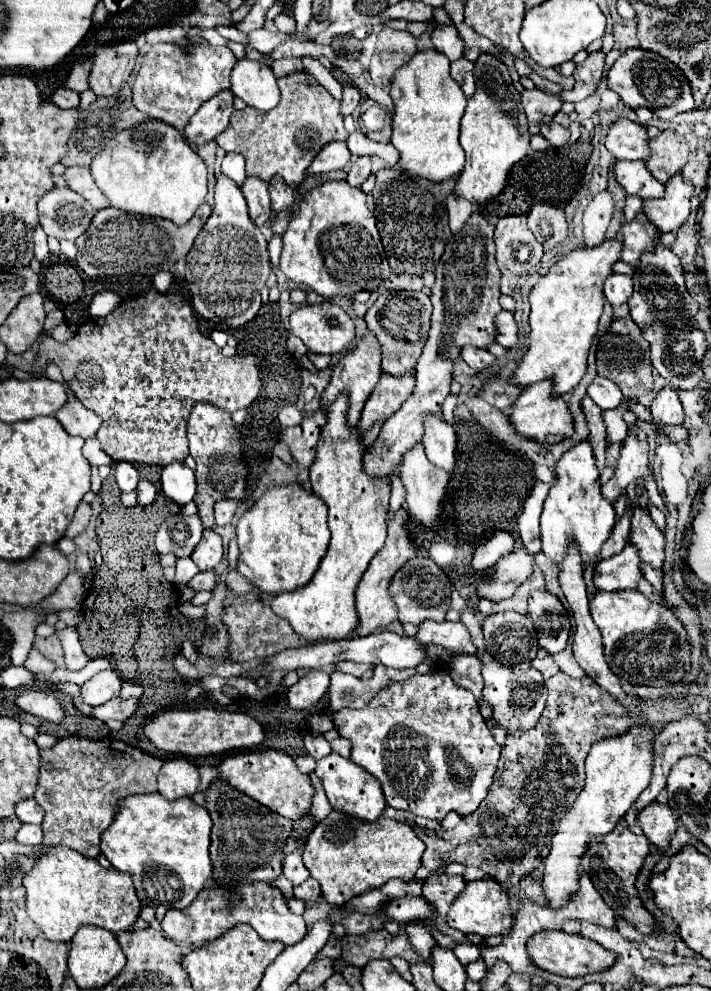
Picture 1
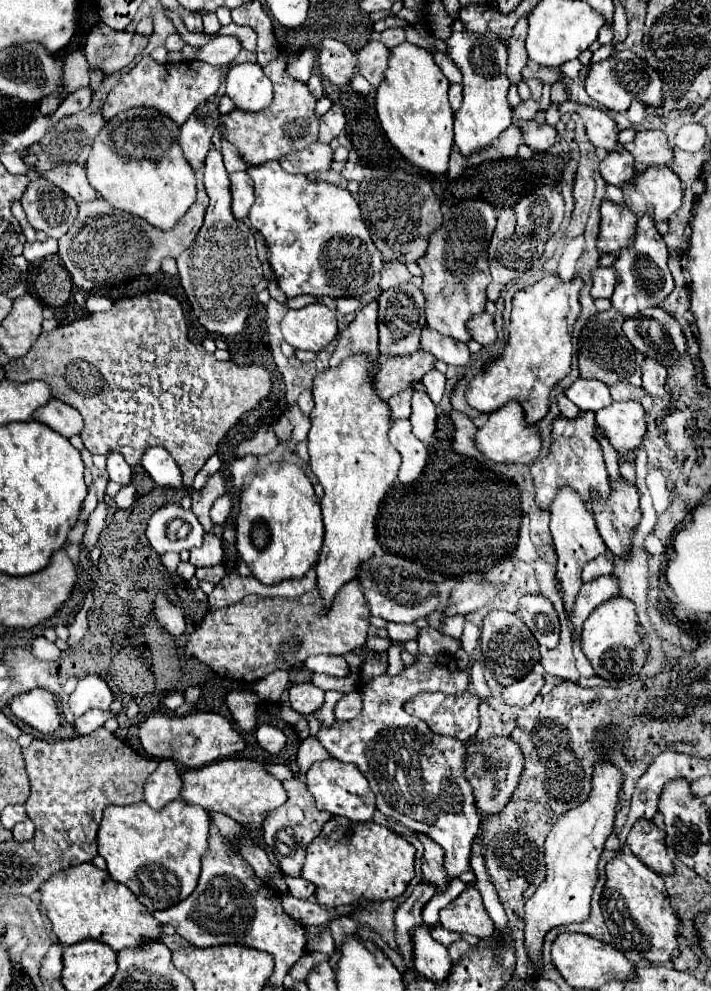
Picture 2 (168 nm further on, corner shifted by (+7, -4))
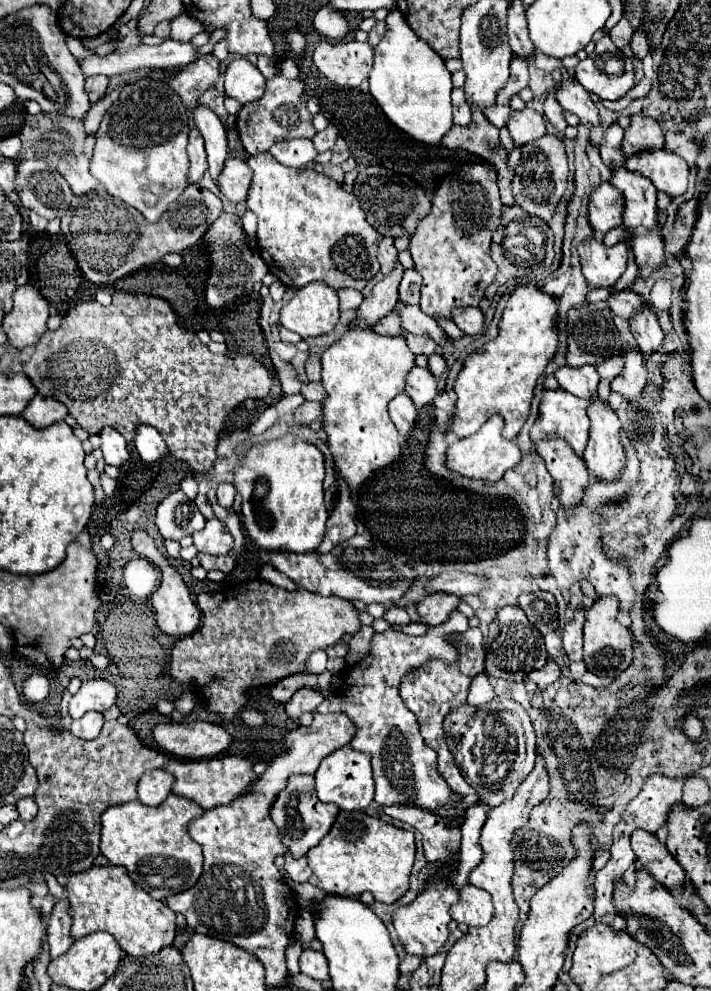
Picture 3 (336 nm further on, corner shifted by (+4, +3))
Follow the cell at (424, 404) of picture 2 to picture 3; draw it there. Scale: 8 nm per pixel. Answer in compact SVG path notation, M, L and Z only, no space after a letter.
M413 367L409 377L407 377L407 387L405 393L413 399L415 407L421 409L429 403L433 403L437 389L435 389L437 379L429 373L429 369L421 369L421 367Z

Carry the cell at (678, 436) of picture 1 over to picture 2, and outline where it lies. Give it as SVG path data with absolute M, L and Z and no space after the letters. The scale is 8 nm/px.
M620 380L620 384L612 384L610 386L610 394L612 394L614 400L628 400L632 396L642 400L642 388L636 388L630 382L626 382L626 380Z

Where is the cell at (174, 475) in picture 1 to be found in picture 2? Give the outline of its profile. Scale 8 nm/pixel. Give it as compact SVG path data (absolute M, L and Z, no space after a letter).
M152 446L144 452L142 462L144 470L150 474L150 478L158 484L158 486L168 486L168 488L182 488L182 474L176 466L176 462L172 460L172 456L160 448L160 446Z

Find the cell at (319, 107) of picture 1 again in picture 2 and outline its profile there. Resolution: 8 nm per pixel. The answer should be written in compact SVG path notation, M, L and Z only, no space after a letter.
M274 58L272 62L268 62L262 68L264 74L274 84L274 98L268 108L264 108L260 112L234 110L234 112L222 116L222 122L226 124L226 140L238 148L244 162L250 166L278 160L280 156L284 156L288 152L306 148L310 142L316 142L316 138L318 138L320 120L314 116L316 100L312 98L312 94L308 92L308 86L304 82L298 82L286 74L284 66L286 66L286 62L282 58Z

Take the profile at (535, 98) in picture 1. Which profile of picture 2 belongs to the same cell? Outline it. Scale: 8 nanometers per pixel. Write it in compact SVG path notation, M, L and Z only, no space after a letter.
M572 100L564 102L560 106L560 112L562 114L576 112L582 118L582 122L584 122L588 140L596 148L602 148L606 152L614 150L614 146L618 142L618 128L616 128L614 120L606 116L606 112L602 112L600 108L594 108L594 106L572 102Z

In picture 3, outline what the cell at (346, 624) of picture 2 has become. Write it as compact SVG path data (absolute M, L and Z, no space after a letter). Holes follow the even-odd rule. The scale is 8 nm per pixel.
M253 579L243 585L237 585L223 593L201 593L197 597L197 607L201 609L199 629L183 637L171 653L171 677L179 683L197 683L203 691L203 697L209 701L209 709L221 713L225 719L233 719L247 705L247 689L259 685L273 685L283 677L303 671L307 657L317 649L327 649L341 641L343 635L355 635L361 629L359 611L347 599L335 595L321 595L303 589L301 585L295 591L275 587L263 579ZM223 673L237 673L237 681L223 679Z

